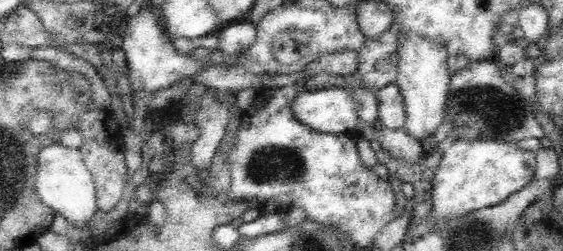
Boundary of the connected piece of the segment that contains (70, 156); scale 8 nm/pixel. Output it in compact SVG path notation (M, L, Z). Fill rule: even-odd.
M53 143L40 151L37 161L35 189L42 202L54 210L56 215L66 218L69 224L80 229L87 227L97 213L97 191L78 146Z

